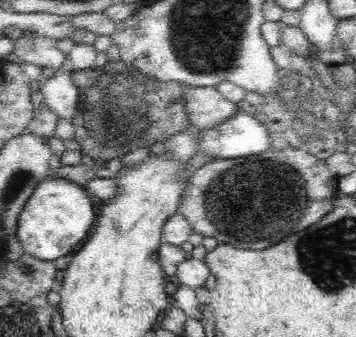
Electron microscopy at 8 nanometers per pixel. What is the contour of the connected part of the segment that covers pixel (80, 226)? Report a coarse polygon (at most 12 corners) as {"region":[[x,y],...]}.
{"region":[[41,181],[21,211],[25,254],[53,262],[91,234],[83,186]]}

